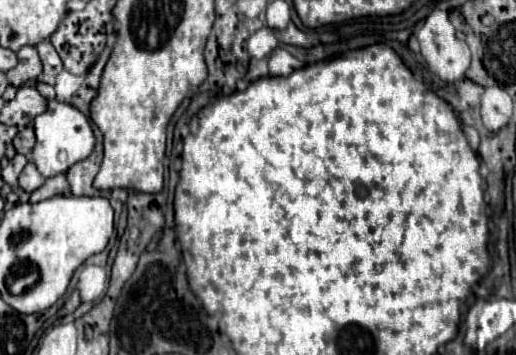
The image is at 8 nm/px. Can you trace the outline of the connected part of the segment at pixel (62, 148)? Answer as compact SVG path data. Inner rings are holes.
M48 101L48 111L34 119L36 129L36 147L32 151L32 163L48 179L60 173L66 173L74 163L86 159L94 149L94 133L86 115L76 107L60 101Z

